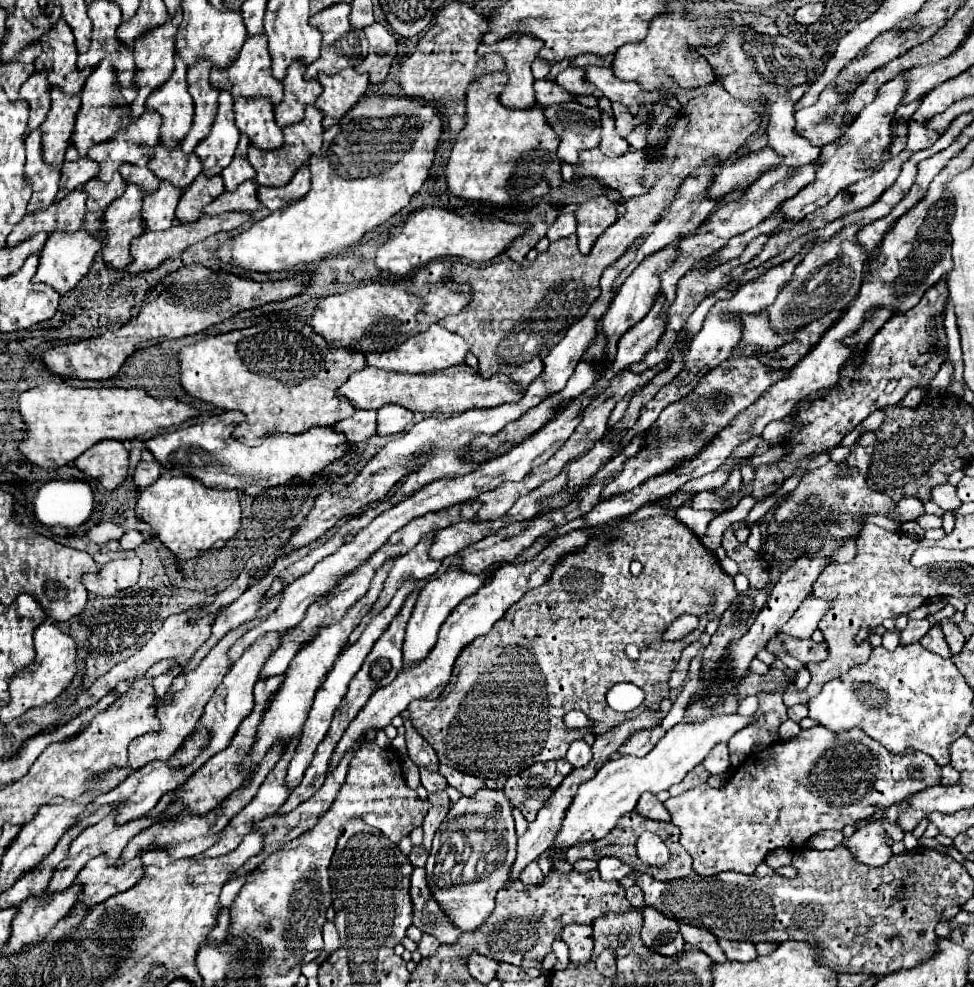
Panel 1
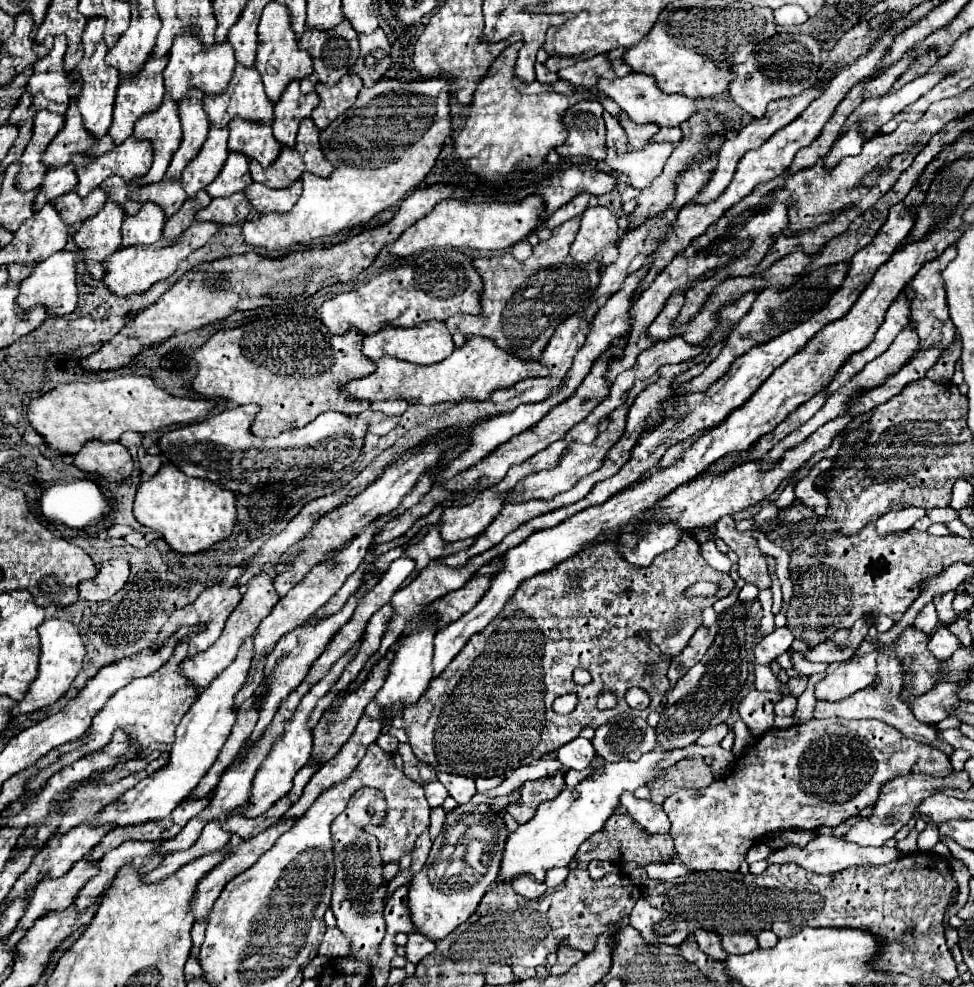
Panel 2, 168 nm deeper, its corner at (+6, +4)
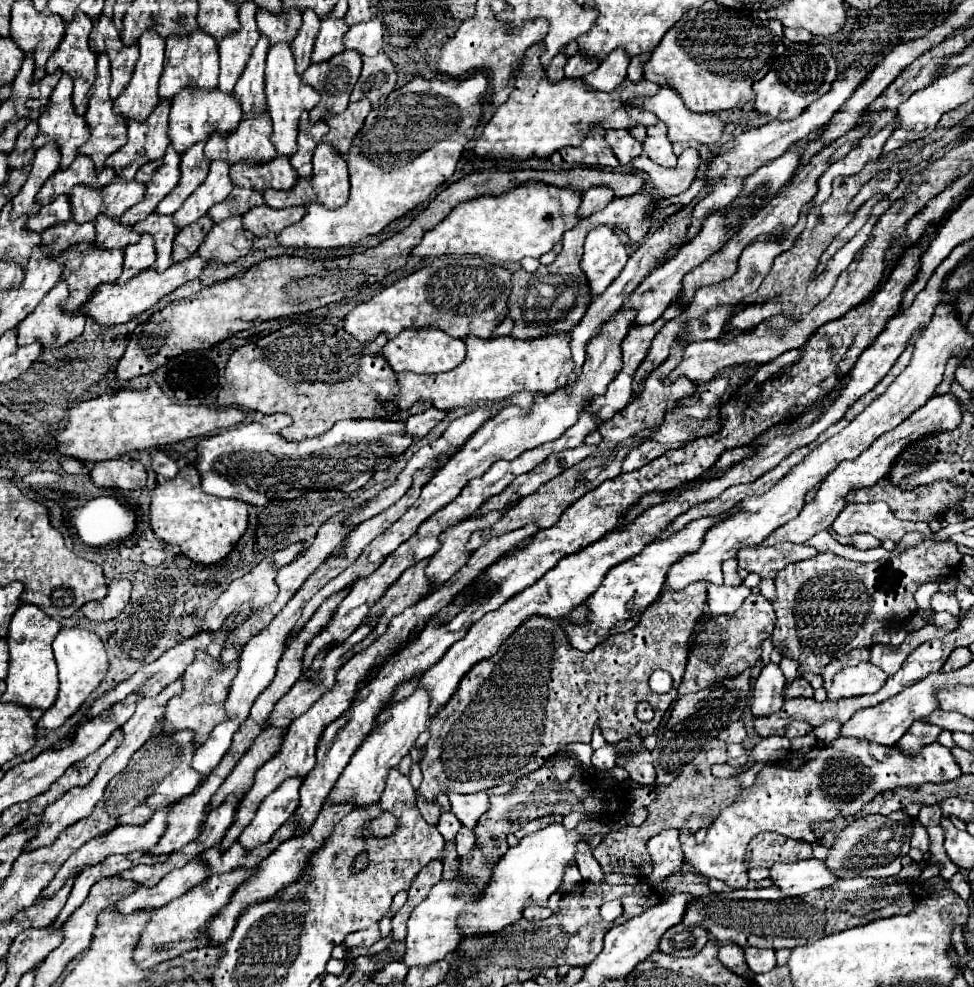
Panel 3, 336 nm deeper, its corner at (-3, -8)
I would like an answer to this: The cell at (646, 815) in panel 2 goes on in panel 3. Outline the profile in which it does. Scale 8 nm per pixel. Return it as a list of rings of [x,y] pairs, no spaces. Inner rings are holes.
[[[663,830],[647,842],[647,852],[653,860],[653,872],[645,878],[651,886],[659,884],[665,876],[681,870],[683,852],[679,846],[677,830]]]

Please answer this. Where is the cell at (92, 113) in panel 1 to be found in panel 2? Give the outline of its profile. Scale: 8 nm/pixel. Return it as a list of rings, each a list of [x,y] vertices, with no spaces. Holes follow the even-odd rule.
[[[72,100],[70,108],[64,114],[64,128],[58,132],[58,136],[48,144],[46,152],[42,154],[42,164],[46,168],[66,166],[74,154],[102,156],[114,148],[114,142],[110,140],[110,136],[104,136],[102,140],[94,140],[82,128],[80,120],[82,116],[78,112],[76,100]]]

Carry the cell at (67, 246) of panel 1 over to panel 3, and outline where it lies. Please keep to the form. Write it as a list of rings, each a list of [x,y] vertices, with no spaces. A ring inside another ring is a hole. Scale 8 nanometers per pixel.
[[[59,280],[55,284],[55,288],[51,288],[51,292],[41,300],[41,304],[19,324],[19,328],[17,328],[19,346],[31,344],[35,340],[39,340],[43,346],[63,346],[63,344],[75,340],[77,336],[81,336],[81,332],[85,328],[85,316],[77,314],[77,312],[67,312],[61,308],[61,302],[67,300],[67,296],[69,296],[67,282]]]

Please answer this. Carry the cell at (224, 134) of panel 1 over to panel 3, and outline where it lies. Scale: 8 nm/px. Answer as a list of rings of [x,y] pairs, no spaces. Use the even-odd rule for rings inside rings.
[[[215,160],[209,166],[209,174],[207,174],[205,182],[173,214],[175,224],[183,228],[183,226],[199,220],[201,216],[207,214],[207,210],[213,204],[225,200],[231,190],[233,190],[233,184],[229,178],[229,164],[225,160]]]

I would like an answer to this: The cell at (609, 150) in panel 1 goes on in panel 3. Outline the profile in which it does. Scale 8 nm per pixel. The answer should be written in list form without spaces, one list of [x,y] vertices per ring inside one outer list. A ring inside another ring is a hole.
[[[607,130],[607,140],[621,164],[629,164],[631,158],[643,152],[641,142],[637,142],[627,130]]]

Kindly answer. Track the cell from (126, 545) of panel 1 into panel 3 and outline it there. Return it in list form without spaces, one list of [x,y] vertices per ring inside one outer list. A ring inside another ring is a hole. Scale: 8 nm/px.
[[[149,548],[149,550],[143,552],[141,558],[143,558],[143,562],[149,564],[149,566],[159,566],[159,564],[163,562],[163,558],[165,558],[165,552],[163,552],[163,550],[153,550],[153,548]]]

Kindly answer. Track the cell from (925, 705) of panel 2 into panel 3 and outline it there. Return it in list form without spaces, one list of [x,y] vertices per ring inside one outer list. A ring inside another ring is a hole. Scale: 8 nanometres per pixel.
[[[919,720],[907,730],[907,734],[897,744],[903,752],[915,754],[915,752],[921,750],[921,746],[927,746],[927,744],[935,742],[939,734],[941,734],[941,730],[935,724],[929,724],[927,720]]]

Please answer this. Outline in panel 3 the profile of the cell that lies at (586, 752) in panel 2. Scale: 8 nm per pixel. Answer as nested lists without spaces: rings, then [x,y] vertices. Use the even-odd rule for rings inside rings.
[[[609,744],[609,746],[599,748],[599,750],[593,752],[591,764],[593,764],[595,770],[605,772],[605,770],[611,770],[611,768],[615,766],[615,758],[617,758],[617,748],[613,748],[613,746]]]

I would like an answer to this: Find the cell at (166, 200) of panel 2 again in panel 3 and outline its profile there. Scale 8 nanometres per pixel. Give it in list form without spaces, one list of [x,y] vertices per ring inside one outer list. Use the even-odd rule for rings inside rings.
[[[153,212],[151,216],[147,216],[145,220],[141,220],[139,224],[133,226],[137,232],[147,232],[155,238],[155,248],[157,248],[157,262],[155,268],[159,272],[167,270],[173,264],[171,258],[171,244],[179,232],[179,226],[173,222],[173,216],[161,216],[157,212]]]

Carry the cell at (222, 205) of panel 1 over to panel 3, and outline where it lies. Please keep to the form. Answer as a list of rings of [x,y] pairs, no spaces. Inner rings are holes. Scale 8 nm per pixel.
[[[231,216],[207,232],[203,244],[199,246],[199,256],[205,260],[219,260],[229,264],[251,250],[253,238],[255,236],[243,228],[241,216]]]

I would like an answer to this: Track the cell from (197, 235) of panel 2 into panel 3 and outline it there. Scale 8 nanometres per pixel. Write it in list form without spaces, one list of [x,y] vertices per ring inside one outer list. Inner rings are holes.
[[[199,254],[183,260],[183,262],[175,262],[171,264],[171,268],[167,268],[165,272],[155,272],[155,268],[151,266],[149,270],[143,270],[139,274],[135,274],[127,284],[117,284],[117,282],[107,282],[101,284],[95,292],[95,296],[81,306],[79,314],[89,314],[93,316],[101,326],[113,326],[113,324],[121,324],[121,322],[129,322],[135,316],[143,314],[145,310],[153,308],[163,296],[171,294],[175,288],[179,288],[181,284],[197,278],[201,274],[201,270],[205,268],[207,260],[203,260]]]

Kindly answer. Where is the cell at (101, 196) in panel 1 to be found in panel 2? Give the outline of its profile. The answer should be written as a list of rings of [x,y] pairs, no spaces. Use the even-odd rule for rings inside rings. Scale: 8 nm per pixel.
[[[96,188],[86,198],[78,198],[76,192],[58,196],[58,200],[54,200],[54,208],[60,212],[62,220],[68,226],[72,226],[76,222],[88,220],[90,216],[96,216],[98,210],[104,206],[104,202],[106,202],[106,194],[100,188]]]

